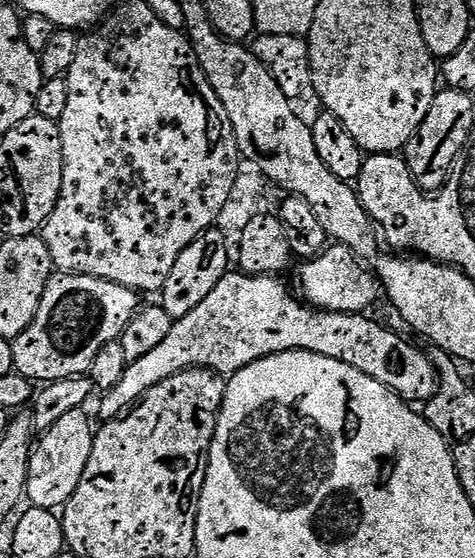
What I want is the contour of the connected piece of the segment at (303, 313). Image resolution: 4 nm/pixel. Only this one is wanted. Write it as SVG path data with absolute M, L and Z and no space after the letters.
M229 272L224 275L224 279L220 281L219 284L214 288L214 292L210 292L210 296L206 296L206 300L202 300L202 304L198 304L198 308L194 308L192 312L186 316L175 319L170 328L169 336L167 342L160 343L156 348L147 352L146 355L142 356L138 360L127 363L123 368L124 375L117 380L112 386L112 391L105 396L100 402L100 414L101 419L111 420L114 418L121 417L122 412L127 411L134 403L139 401L139 398L144 395L154 384L158 384L162 380L169 378L171 374L177 374L182 370L190 370L193 368L203 368L206 370L215 370L217 374L221 376L231 376L240 370L246 364L250 364L254 360L259 358L265 358L271 354L277 354L278 352L286 352L287 350L309 350L315 354L321 354L322 356L330 356L334 360L342 360L346 364L350 364L354 368L358 368L358 372L362 372L366 376L370 376L374 380L378 380L378 384L382 384L386 388L390 388L396 394L400 395L401 398L405 400L413 400L412 398L417 398L420 404L427 403L428 399L431 398L433 392L435 392L438 385L438 371L429 355L427 353L423 354L418 347L412 342L407 342L400 334L395 334L392 330L387 330L384 326L379 326L376 322L371 322L370 319L364 318L363 313L359 314L335 314L332 310L317 310L311 305L305 304L299 297L295 298L294 295L288 291L288 286L284 282L279 282L279 277L270 274L246 274L243 272Z

